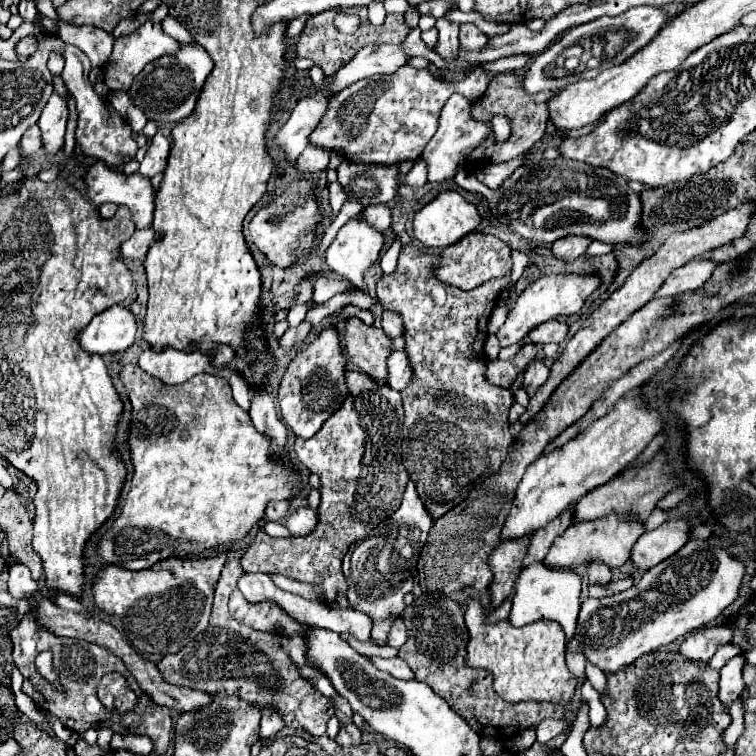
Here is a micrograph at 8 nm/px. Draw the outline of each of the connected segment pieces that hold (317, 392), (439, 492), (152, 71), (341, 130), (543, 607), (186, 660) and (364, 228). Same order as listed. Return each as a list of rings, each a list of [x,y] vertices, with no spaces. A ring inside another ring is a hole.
[[[325,324],[325,328],[317,334],[317,338],[313,338],[311,342],[307,342],[297,350],[287,372],[283,374],[279,386],[279,400],[283,414],[287,414],[287,426],[299,438],[315,436],[323,426],[323,422],[331,414],[335,414],[345,402],[345,394],[347,394],[345,364],[347,358],[343,356],[339,334],[333,324]]]
[[[407,244],[399,254],[397,270],[377,282],[377,298],[381,300],[383,308],[393,310],[403,318],[405,352],[413,368],[413,380],[409,388],[401,392],[405,406],[403,466],[407,468],[423,504],[435,520],[451,510],[457,502],[465,500],[477,482],[499,470],[509,446],[513,444],[513,436],[509,432],[509,410],[515,402],[511,390],[493,386],[485,380],[487,358],[483,352],[483,344],[487,340],[487,322],[495,308],[495,300],[499,292],[511,284],[511,278],[505,276],[489,280],[471,292],[461,292],[437,280],[437,262],[437,254],[427,254],[415,244]]]
[[[197,42],[179,44],[177,54],[161,56],[155,62],[151,62],[149,66],[145,66],[145,70],[141,70],[141,74],[137,74],[137,78],[131,84],[129,96],[131,96],[133,104],[145,112],[147,120],[181,122],[183,118],[187,118],[193,112],[195,102],[201,94],[201,88],[203,88],[211,68],[213,68],[213,60],[209,58],[209,54],[205,52],[203,46],[199,46]]]
[[[403,66],[401,70],[387,74],[387,76],[371,76],[371,78],[359,80],[333,96],[327,114],[323,116],[321,124],[311,134],[311,144],[323,146],[327,150],[341,150],[345,158],[349,158],[351,162],[359,162],[359,164],[401,164],[405,160],[417,160],[421,156],[421,150],[437,132],[441,106],[445,106],[449,96],[459,92],[463,96],[481,98],[489,82],[491,78],[487,76],[483,68],[477,68],[475,72],[467,74],[459,82],[447,82],[447,80],[441,82],[433,78],[429,70],[417,70],[413,66]]]
[[[533,562],[533,564],[525,566],[519,580],[515,582],[517,594],[513,598],[513,608],[511,608],[511,616],[509,616],[511,624],[525,626],[535,620],[541,620],[541,618],[555,620],[565,630],[565,636],[569,638],[567,642],[571,642],[575,638],[577,614],[581,608],[581,600],[579,600],[581,586],[583,586],[583,578],[573,570],[557,570],[557,568],[551,570],[551,568],[543,566],[543,562]]]
[[[229,560],[221,572],[221,578],[215,588],[213,612],[209,620],[209,628],[193,640],[187,648],[179,654],[165,656],[159,662],[159,670],[163,678],[171,684],[191,686],[195,690],[203,690],[207,694],[225,690],[229,694],[237,692],[243,700],[255,704],[257,708],[277,706],[277,710],[285,716],[287,726],[303,728],[311,736],[321,736],[327,730],[327,722],[331,712],[335,712],[333,702],[325,698],[313,684],[299,674],[295,662],[291,662],[289,654],[281,650],[281,634],[271,632],[257,632],[249,626],[235,622],[229,614],[229,596],[237,588],[237,580],[245,574],[239,560]],[[295,706],[295,708],[293,708]]]
[[[363,216],[351,218],[335,236],[327,248],[327,264],[333,272],[353,282],[363,282],[363,274],[379,258],[379,250],[385,242],[381,230],[369,226]]]

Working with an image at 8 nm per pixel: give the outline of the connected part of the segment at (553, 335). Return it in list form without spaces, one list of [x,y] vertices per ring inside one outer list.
[[[549,320],[537,328],[533,328],[529,332],[529,340],[537,346],[541,344],[549,344],[549,342],[555,342],[555,344],[561,344],[563,340],[567,340],[567,334],[569,334],[569,326],[565,322],[559,322],[559,320]]]

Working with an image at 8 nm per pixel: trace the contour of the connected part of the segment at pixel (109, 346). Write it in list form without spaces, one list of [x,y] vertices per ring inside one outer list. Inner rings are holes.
[[[115,304],[105,312],[97,314],[91,324],[81,330],[79,342],[83,350],[95,354],[123,352],[135,342],[135,332],[137,322],[131,310],[121,304]]]

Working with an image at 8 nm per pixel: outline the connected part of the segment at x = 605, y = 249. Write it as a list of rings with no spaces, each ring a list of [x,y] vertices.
[[[593,240],[591,242],[591,246],[587,248],[587,254],[589,256],[603,256],[603,254],[611,254],[615,248],[611,246],[611,244],[605,244],[605,242],[597,242],[597,240]]]

